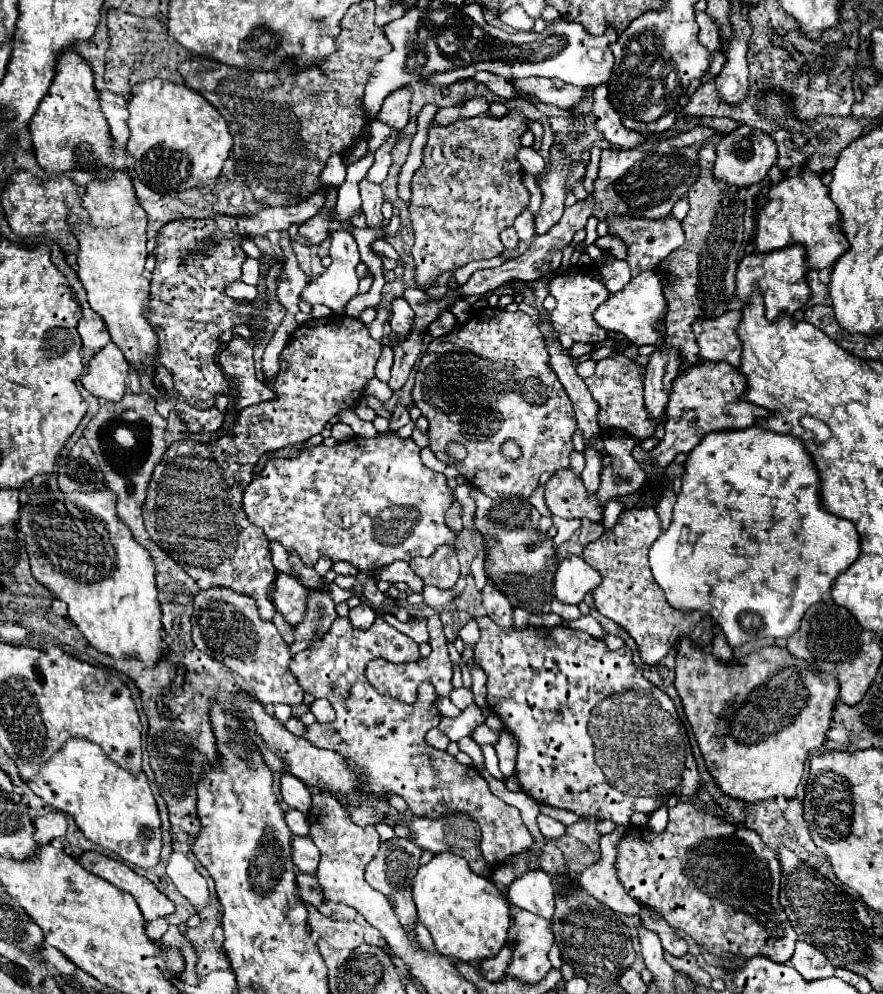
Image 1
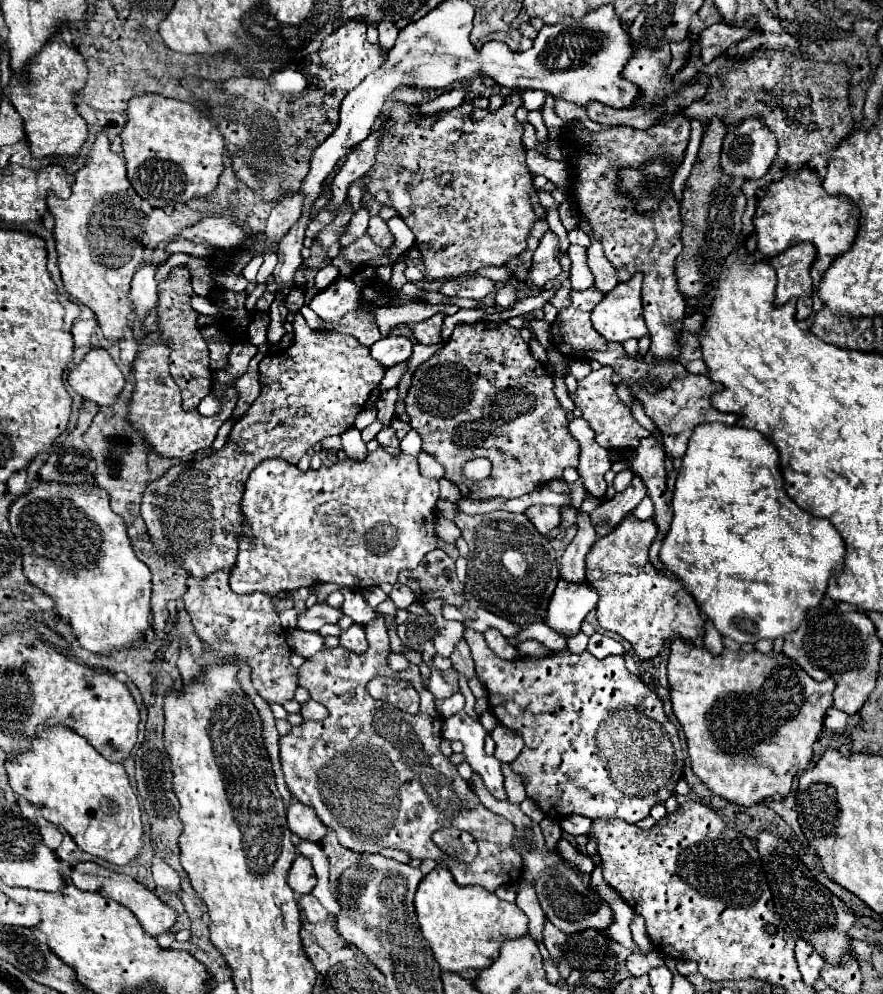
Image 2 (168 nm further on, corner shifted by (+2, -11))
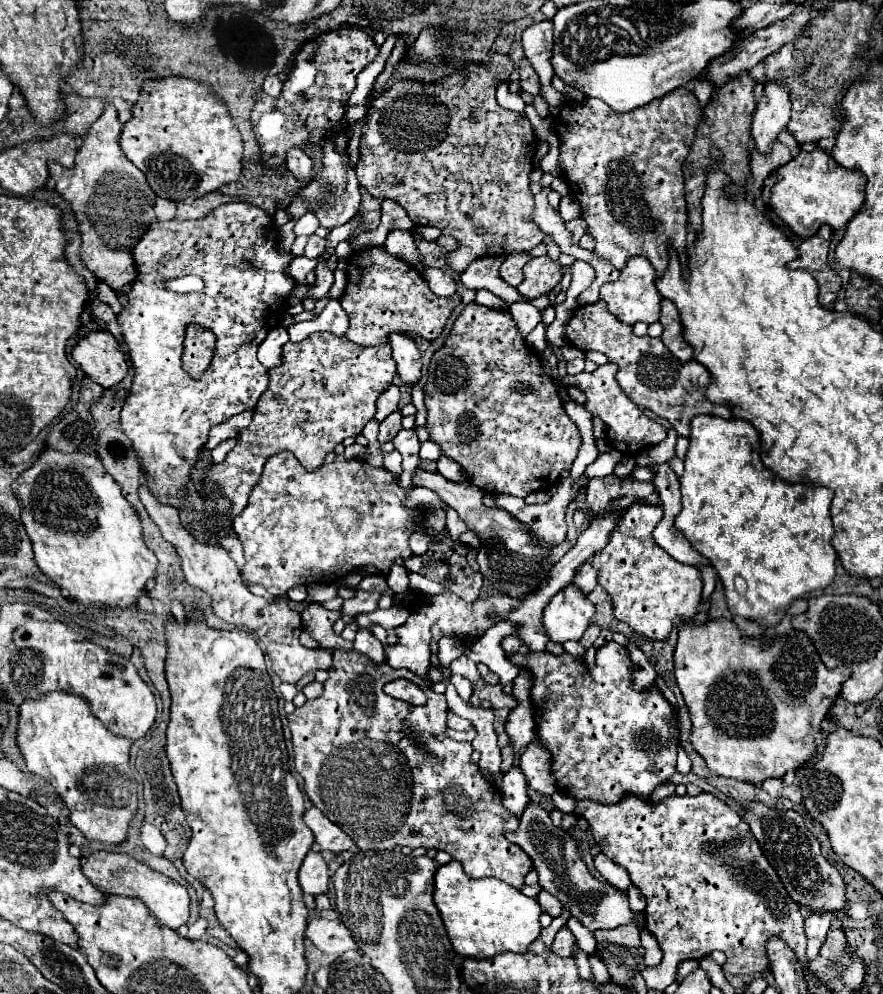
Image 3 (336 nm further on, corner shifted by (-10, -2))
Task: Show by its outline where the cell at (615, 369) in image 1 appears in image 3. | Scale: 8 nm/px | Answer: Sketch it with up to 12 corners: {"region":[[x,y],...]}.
{"region":[[618,367],[566,375],[584,407],[604,421],[624,457],[664,441],[668,429],[644,413],[616,383]]}

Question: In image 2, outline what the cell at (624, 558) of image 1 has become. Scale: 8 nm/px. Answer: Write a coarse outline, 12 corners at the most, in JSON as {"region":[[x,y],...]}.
{"region":[[624,518],[586,556],[600,626],[640,660],[704,636],[690,596],[650,564],[654,520]]}

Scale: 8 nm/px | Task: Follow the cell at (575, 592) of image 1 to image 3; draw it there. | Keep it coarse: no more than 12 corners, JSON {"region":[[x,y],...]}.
{"region":[[568,585],[544,607],[542,627],[562,645],[580,641],[594,605]]}

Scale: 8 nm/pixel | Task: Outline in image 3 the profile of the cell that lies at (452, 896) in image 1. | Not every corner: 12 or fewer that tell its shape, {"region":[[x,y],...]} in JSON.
{"region":[[438,867],[434,903],[454,951],[526,953],[540,905],[500,879]]}

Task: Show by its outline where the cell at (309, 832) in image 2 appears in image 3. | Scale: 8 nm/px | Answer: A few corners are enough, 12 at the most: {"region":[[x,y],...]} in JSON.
{"region":[[316,807],[304,823],[322,851],[342,853],[354,841]]}

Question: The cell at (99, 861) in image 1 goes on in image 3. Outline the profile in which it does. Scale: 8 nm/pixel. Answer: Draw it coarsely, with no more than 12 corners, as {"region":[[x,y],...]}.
{"region":[[94,851],[84,875],[138,897],[168,929],[190,917],[186,887],[126,853]]}

